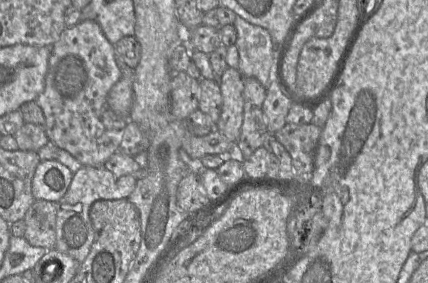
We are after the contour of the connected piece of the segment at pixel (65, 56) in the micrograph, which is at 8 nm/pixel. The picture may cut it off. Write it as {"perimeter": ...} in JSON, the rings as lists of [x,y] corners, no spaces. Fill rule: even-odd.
{"perimeter":[[[84,20],[65,28],[51,46],[44,90],[35,101],[43,111],[44,130],[49,141],[69,152],[83,166],[101,168],[119,151],[130,120],[116,115],[109,108],[107,96],[121,76],[115,47],[95,21]]]}

